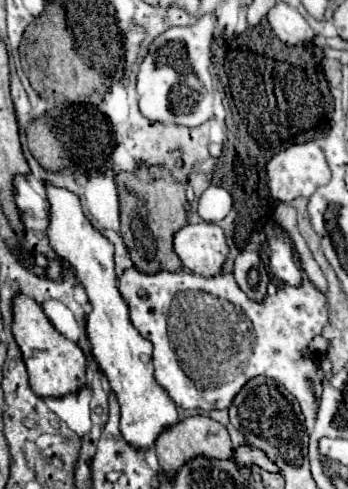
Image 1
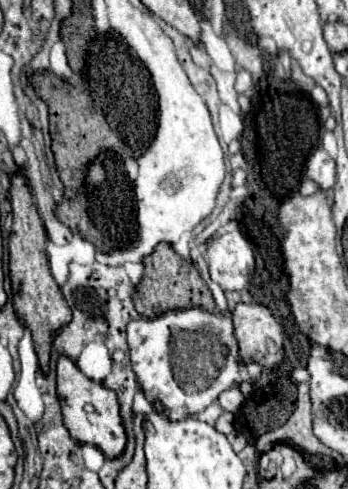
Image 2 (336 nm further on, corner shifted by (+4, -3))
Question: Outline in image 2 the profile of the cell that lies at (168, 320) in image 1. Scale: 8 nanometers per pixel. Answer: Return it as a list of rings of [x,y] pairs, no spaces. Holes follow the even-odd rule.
[[[200,308],[188,310],[172,310],[154,320],[140,318],[128,324],[128,346],[130,346],[130,360],[132,370],[136,374],[136,382],[142,388],[148,402],[160,402],[168,412],[168,420],[184,420],[206,410],[222,390],[230,386],[238,386],[240,382],[248,380],[254,382],[256,378],[248,376],[248,366],[238,362],[238,346],[232,330],[232,316],[230,314],[208,314]]]

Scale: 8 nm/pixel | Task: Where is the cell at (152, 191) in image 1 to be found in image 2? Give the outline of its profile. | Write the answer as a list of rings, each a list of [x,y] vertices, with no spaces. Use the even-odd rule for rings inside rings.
[[[158,244],[158,248],[144,258],[144,278],[134,292],[134,304],[138,314],[142,314],[144,318],[156,318],[164,312],[184,308],[204,308],[208,312],[216,312],[212,292],[200,278],[196,266],[182,260],[168,244]]]

